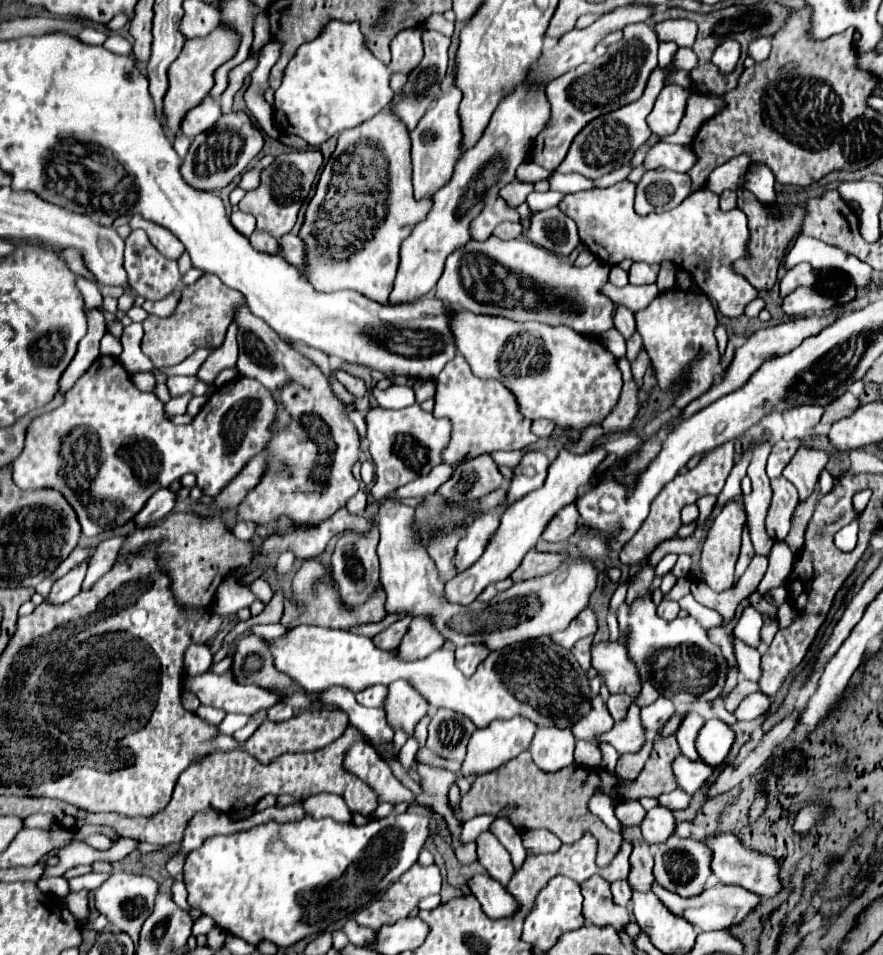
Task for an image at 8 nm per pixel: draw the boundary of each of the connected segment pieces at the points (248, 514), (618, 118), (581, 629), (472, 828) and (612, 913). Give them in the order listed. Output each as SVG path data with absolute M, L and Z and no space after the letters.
M240 305L234 311L234 321L238 325L238 371L244 377L252 377L260 381L266 389L272 391L276 403L278 403L278 419L272 425L272 441L266 447L268 451L268 469L254 487L246 499L238 505L238 517L236 521L254 521L260 525L258 535L268 537L268 527L276 521L276 517L286 515L292 519L298 527L312 527L330 517L336 509L344 507L346 501L356 495L358 481L352 475L352 465L360 457L360 437L354 425L344 415L344 403L338 401L328 387L328 381L324 373L308 361L304 355L294 351L290 345L286 345L278 333L274 333L270 327L264 325L262 319L254 317L246 305Z
M656 69L650 75L650 81L638 101L634 101L614 113L608 113L606 117L594 119L590 125L586 125L586 129L582 129L582 133L578 133L566 159L562 161L562 165L556 171L558 173L580 173L588 179L596 179L596 177L610 173L612 169L620 169L622 165L626 165L632 159L634 151L640 145L644 145L648 141L648 137L652 135L650 127L646 125L646 117L650 115L654 101L662 87L664 87L664 71Z
M584 609L564 631L558 631L554 641L564 649L572 649L572 645L588 635L594 635L598 629L598 619L592 609Z
M478 815L478 817L470 819L470 821L466 821L460 839L476 841L476 837L478 837L482 831L488 831L488 827L490 827L490 823L492 823L494 819L496 819L496 815Z
M600 875L586 879L582 885L584 897L584 917L596 925L612 925L616 931L624 931L628 923L628 911L614 905L610 897L610 883L604 881Z

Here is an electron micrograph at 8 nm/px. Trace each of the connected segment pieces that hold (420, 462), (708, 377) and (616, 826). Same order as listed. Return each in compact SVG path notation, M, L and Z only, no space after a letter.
M412 405L398 411L388 411L382 407L372 409L366 415L368 425L368 451L376 465L376 483L370 493L376 499L384 499L394 493L398 487L428 475L436 465L442 463L442 451L450 443L450 419L436 419L432 413L420 409L420 405Z
M678 287L660 293L646 309L634 313L636 331L644 339L644 347L650 355L658 385L668 391L678 379L688 379L686 387L676 395L676 407L684 409L690 401L698 399L712 387L712 369L718 365L720 353L714 339L716 313L704 293L692 295Z
M596 791L588 801L588 811L596 815L608 829L620 831L620 821L614 817L614 799L602 791Z

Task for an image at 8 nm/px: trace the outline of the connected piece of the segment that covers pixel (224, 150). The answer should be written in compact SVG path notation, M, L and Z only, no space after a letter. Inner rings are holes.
M238 111L238 113L228 113L228 115L222 115L214 127L210 127L208 131L200 133L194 137L186 157L182 159L182 165L180 165L180 173L182 173L182 179L194 187L194 189L200 189L200 191L216 191L216 189L224 189L226 185L232 183L232 179L236 175L240 175L248 163L262 151L262 145L264 145L264 139L262 139L262 133L252 125L252 119ZM234 131L238 133L238 137L242 139L242 149L240 153L236 155L234 159Z

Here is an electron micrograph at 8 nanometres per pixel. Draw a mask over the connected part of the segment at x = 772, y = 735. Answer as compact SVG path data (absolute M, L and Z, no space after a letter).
M794 709L790 715L786 715L782 721L778 721L768 733L750 739L740 749L738 757L730 765L726 765L724 771L716 777L716 781L706 791L706 797L726 793L732 787L740 785L748 775L756 773L768 761L772 751L792 735L798 719L800 719L800 709Z

